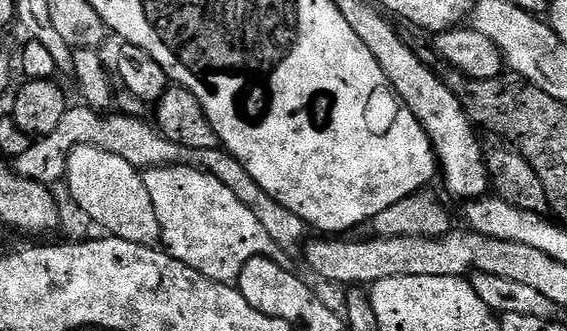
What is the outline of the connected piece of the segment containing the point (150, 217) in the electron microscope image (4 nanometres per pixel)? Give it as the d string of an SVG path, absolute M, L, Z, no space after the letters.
M86 144L73 148L65 163L64 183L69 184L69 196L77 203L78 210L94 220L104 233L137 245L154 247L160 243L161 227L144 175L125 158Z

